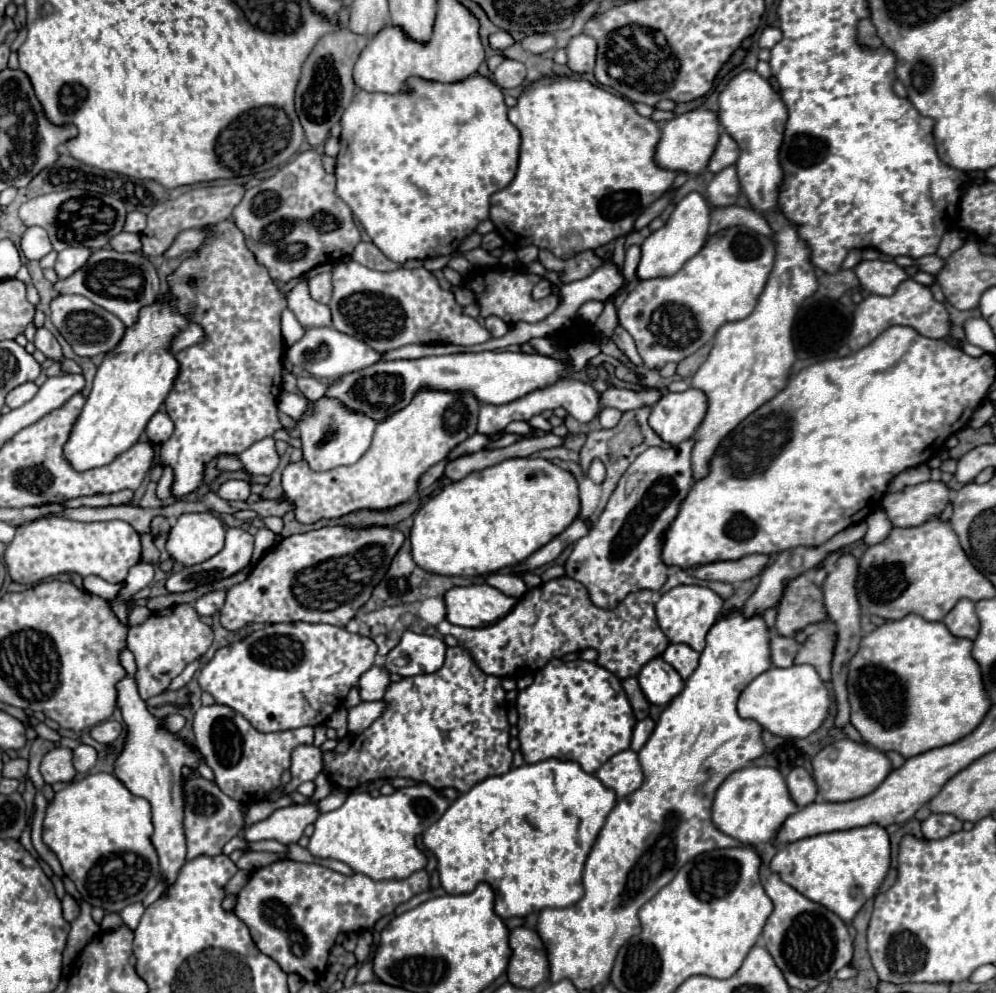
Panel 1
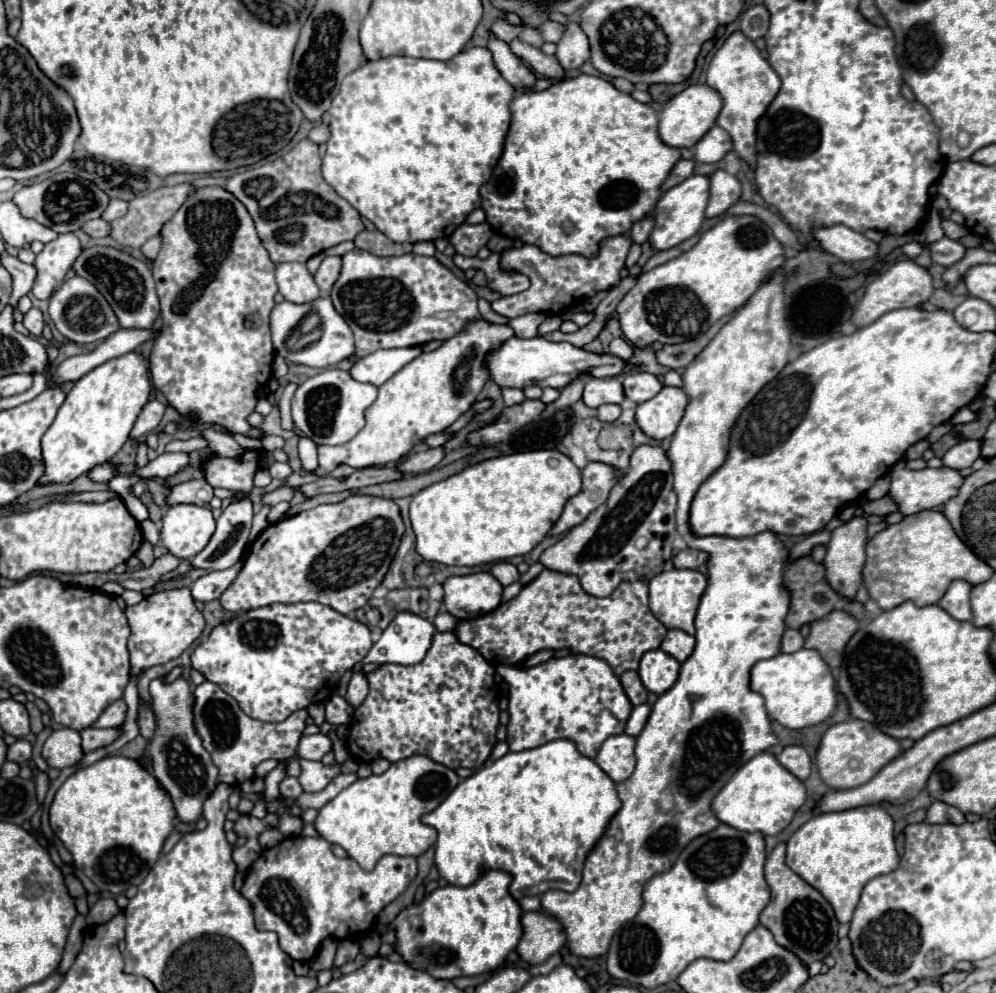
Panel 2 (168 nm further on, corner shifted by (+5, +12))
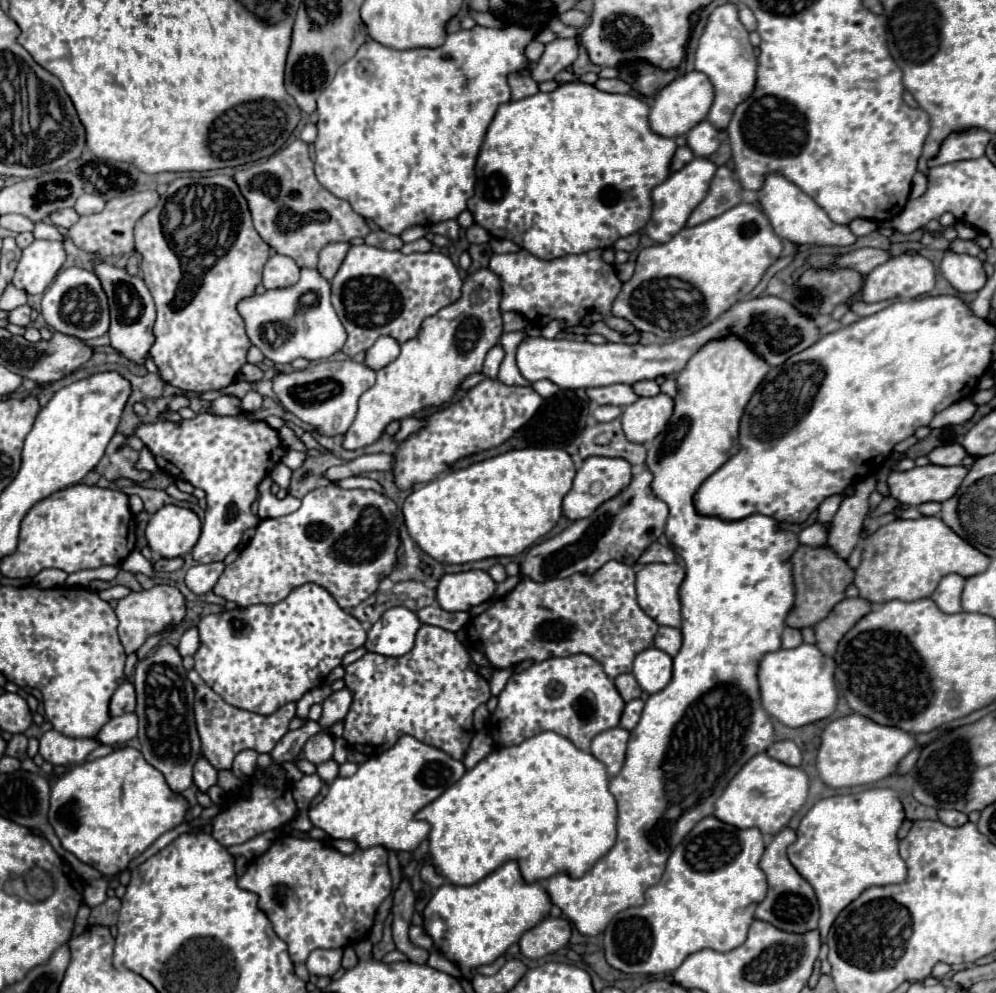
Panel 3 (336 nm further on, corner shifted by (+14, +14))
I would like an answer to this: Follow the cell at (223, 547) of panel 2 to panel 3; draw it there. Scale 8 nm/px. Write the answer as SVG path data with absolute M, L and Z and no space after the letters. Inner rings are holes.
M199 413L197 417L183 419L181 423L139 423L135 427L135 435L153 453L161 471L205 491L207 509L201 537L193 547L193 557L199 563L223 561L233 549L237 549L243 531L259 523L251 513L251 505L257 499L257 487L287 451L279 431L269 427L265 421L249 419L247 413Z

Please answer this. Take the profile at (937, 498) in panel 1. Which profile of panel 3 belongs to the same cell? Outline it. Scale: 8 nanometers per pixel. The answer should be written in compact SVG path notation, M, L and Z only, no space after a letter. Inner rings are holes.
M925 465L915 467L911 471L893 471L887 479L891 497L905 505L921 505L927 501L947 501L959 489L961 481L969 473L967 467L939 467L939 465Z

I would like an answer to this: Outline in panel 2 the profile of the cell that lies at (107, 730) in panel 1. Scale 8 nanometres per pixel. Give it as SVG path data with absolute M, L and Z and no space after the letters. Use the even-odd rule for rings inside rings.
M118 699L96 719L96 723L92 727L100 727L100 729L120 727L124 723L124 719L126 719L126 703L122 699Z

